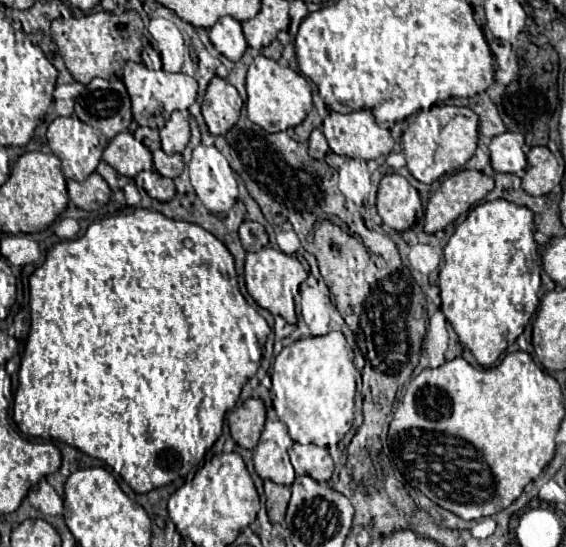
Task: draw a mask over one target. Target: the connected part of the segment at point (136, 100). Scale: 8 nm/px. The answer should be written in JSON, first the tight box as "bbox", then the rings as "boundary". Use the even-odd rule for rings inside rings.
{"bbox":[122,63,198,129],"boundary":[[[126,63],[124,65],[124,77],[122,77],[130,101],[132,101],[132,117],[140,127],[152,127],[152,129],[160,129],[170,115],[178,109],[184,111],[188,109],[196,97],[198,97],[198,83],[194,77],[186,75],[186,73],[166,73],[166,71],[152,71],[142,63]]]}

